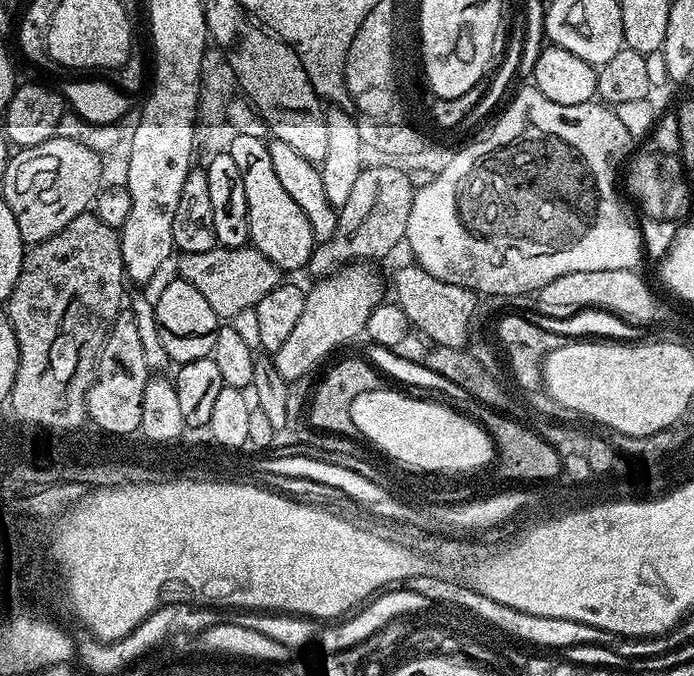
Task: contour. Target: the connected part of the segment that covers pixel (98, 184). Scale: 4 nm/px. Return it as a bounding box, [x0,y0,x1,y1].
[2,135,105,246]

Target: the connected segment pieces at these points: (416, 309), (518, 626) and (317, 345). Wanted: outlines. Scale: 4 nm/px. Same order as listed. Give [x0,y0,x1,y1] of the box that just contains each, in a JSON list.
[[395,262,477,348],[398,574,610,648],[274,262,384,381]]

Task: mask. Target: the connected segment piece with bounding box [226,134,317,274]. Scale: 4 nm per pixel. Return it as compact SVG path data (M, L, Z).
M236 134L232 138L233 140L226 144L226 151L230 158L234 158L242 174L242 183L246 185L251 247L266 254L266 258L270 258L270 262L274 262L274 266L280 269L281 273L296 272L299 268L307 269L308 259L312 256L312 249L317 242L311 233L306 214L278 179L267 143L245 134Z

